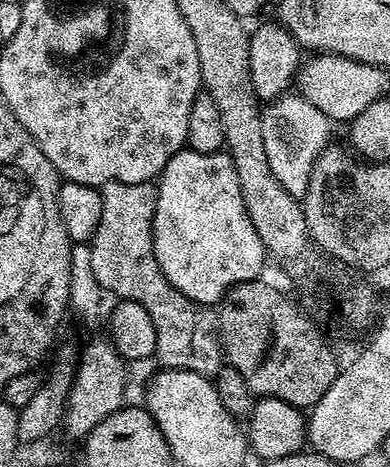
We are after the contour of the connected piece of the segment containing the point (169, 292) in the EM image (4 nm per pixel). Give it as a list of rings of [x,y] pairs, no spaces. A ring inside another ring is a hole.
[[[108,182],[101,189],[102,205],[100,206],[100,226],[96,226],[96,234],[88,242],[90,257],[92,258],[92,274],[96,282],[100,282],[103,293],[114,295],[118,300],[140,302],[144,310],[152,317],[152,326],[156,326],[156,350],[154,356],[159,360],[163,369],[175,368],[188,370],[207,378],[218,375],[224,367],[222,346],[218,342],[215,321],[203,305],[195,300],[189,300],[160,270],[154,253],[154,211],[158,189],[153,183],[129,184],[128,182]]]

